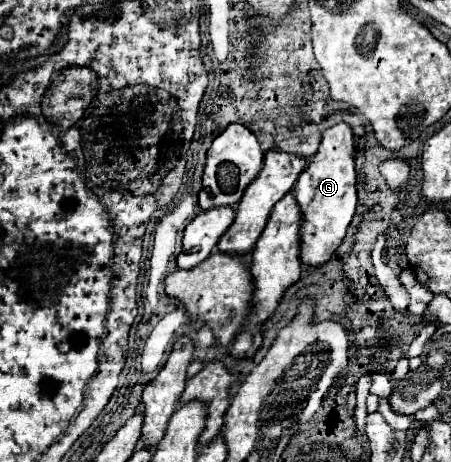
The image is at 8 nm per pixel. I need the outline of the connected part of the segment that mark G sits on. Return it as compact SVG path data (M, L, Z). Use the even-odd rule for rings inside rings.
M336 124L322 132L318 152L294 184L294 198L302 210L300 260L308 266L320 266L340 246L346 228L356 210L356 170L354 170L354 134L348 124Z

